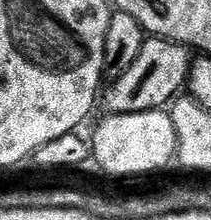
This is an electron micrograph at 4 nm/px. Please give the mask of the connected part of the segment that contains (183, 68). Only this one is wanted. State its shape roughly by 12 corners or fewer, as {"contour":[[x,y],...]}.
{"contour":[[151,36],[104,93],[113,115],[165,110],[187,88],[192,53]]}

